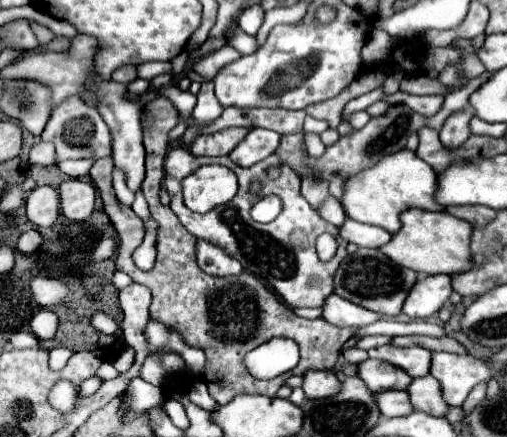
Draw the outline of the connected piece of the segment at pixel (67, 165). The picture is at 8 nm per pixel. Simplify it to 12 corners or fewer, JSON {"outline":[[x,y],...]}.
{"outline":[[71,159],[59,163],[69,177],[85,177],[91,159]]}

